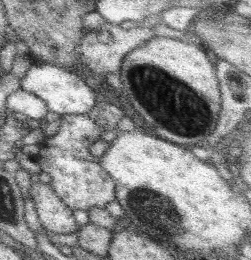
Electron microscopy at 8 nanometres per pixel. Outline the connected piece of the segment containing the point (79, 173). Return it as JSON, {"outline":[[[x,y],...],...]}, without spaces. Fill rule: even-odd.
{"outline":[[[97,101],[87,113],[60,117],[57,132],[39,143],[39,151],[33,160],[39,164],[40,172],[45,172],[51,178],[49,185],[52,191],[67,208],[87,211],[95,207],[104,208],[105,204],[113,202],[116,193],[115,183],[102,170],[98,158],[93,157],[87,148],[99,139],[101,132],[117,128],[117,122],[124,115],[121,108],[105,101]],[[97,118],[103,118],[105,124],[97,125]]]}

